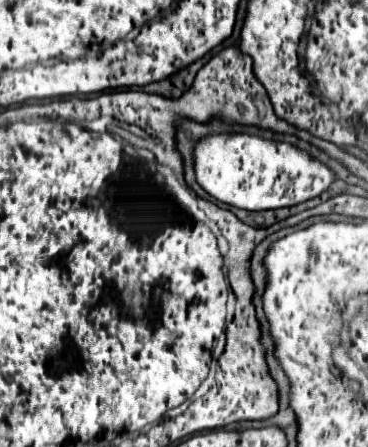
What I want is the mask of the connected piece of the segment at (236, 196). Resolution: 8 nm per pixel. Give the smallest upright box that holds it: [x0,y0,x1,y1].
[195,135,335,211]

